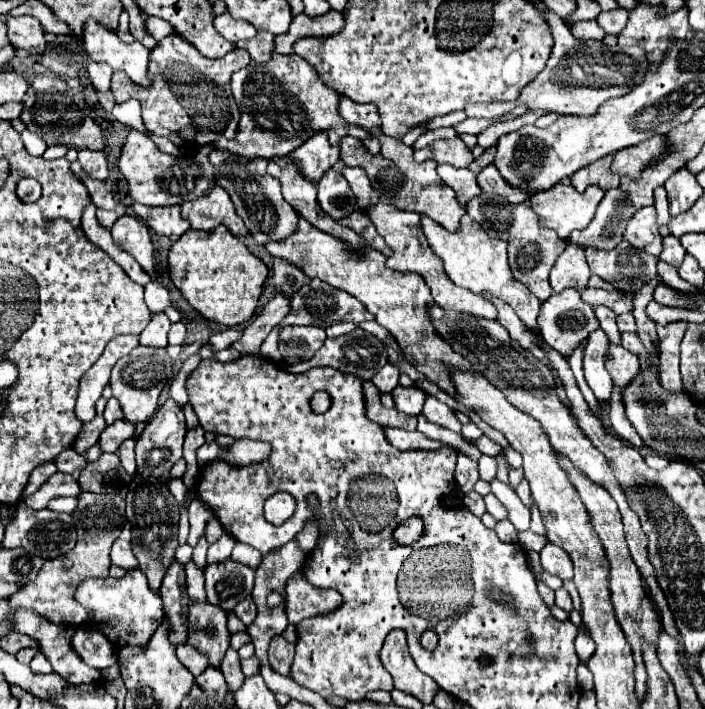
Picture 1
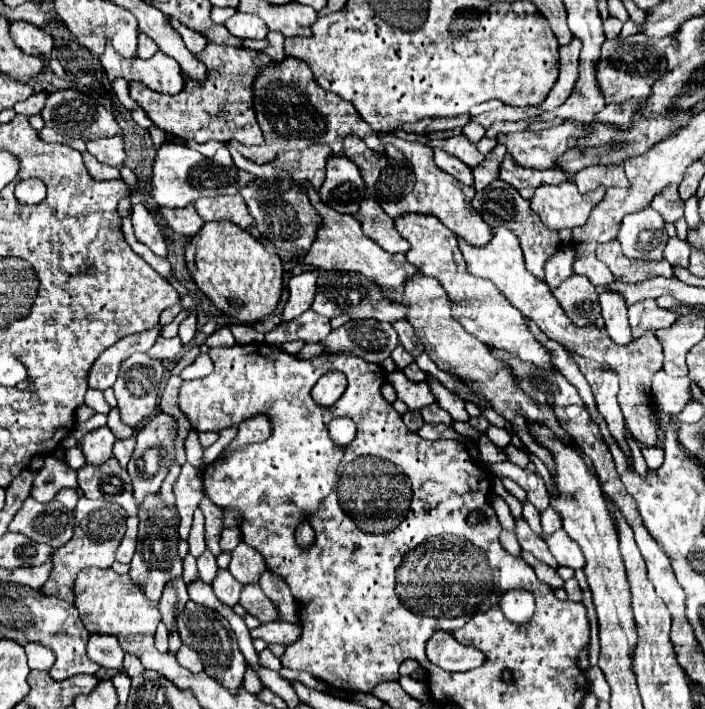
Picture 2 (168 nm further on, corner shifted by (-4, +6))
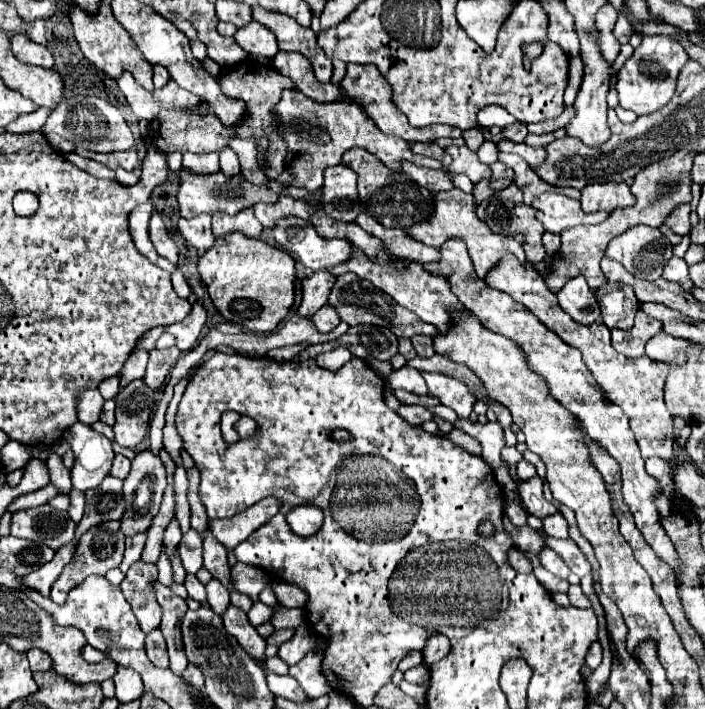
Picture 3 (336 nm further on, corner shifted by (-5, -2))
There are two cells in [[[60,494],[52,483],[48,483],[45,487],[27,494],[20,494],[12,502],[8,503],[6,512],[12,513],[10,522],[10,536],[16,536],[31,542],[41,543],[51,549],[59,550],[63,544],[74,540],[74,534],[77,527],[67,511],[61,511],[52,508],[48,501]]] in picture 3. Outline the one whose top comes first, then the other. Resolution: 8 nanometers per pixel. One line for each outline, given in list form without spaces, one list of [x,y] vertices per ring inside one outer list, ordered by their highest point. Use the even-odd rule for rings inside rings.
[[[48,483],[45,487],[34,492],[28,492],[27,494],[20,494],[12,502],[8,503],[6,512],[13,513],[18,510],[36,508],[36,506],[42,506],[48,503],[50,498],[53,498],[60,494],[52,483]]]
[[[45,503],[36,508],[13,512],[10,536],[59,550],[63,544],[74,540],[76,527],[77,523],[69,518],[67,511],[52,508]]]

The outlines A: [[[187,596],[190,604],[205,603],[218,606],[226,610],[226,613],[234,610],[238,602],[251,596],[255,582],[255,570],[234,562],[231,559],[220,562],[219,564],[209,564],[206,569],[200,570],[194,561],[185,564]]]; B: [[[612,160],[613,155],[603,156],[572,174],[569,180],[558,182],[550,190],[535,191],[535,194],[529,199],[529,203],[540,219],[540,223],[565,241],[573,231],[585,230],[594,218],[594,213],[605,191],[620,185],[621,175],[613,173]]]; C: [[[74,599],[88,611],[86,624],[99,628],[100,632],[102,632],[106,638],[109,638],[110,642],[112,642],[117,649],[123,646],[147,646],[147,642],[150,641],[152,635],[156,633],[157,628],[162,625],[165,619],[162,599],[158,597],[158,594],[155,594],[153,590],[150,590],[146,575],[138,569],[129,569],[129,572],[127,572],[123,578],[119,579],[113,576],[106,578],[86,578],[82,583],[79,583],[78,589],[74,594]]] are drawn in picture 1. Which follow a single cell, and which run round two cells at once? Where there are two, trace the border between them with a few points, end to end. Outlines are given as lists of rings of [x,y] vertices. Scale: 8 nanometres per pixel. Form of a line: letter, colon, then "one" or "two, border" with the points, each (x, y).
A: two, border (203, 571), (204, 586), (207, 600)
B: two, border (567, 180), (581, 192), (592, 184), (597, 185), (604, 191)
C: one

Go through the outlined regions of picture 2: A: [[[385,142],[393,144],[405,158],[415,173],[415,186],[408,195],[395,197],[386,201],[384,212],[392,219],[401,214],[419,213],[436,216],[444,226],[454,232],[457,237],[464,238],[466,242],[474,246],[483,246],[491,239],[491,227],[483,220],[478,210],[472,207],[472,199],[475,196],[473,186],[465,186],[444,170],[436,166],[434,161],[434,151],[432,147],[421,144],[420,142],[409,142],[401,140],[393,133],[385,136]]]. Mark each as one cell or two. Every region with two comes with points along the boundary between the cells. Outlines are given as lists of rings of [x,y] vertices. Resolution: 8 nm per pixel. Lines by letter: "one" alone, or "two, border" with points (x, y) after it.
A: one

